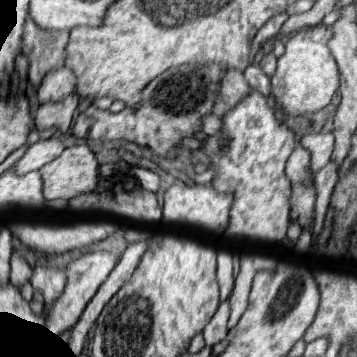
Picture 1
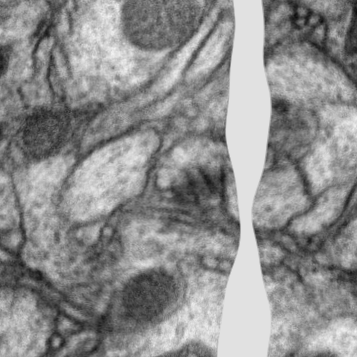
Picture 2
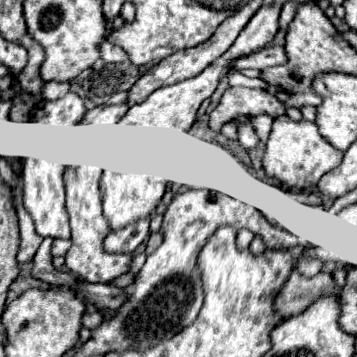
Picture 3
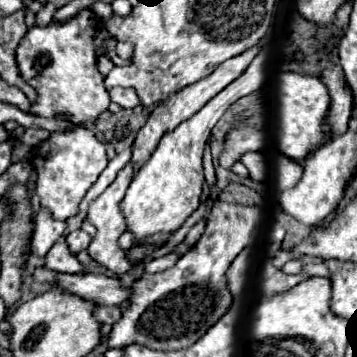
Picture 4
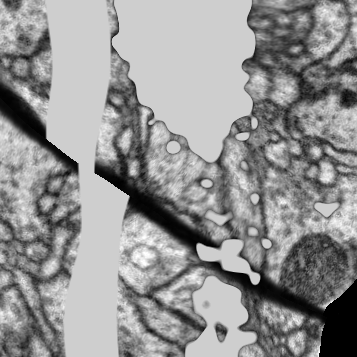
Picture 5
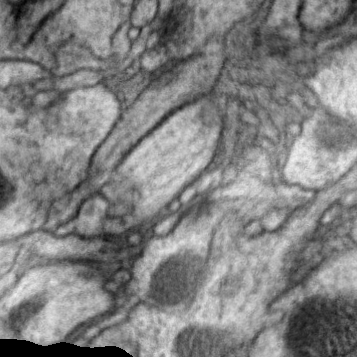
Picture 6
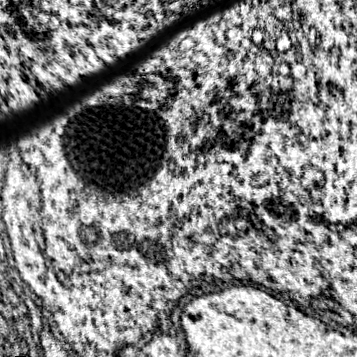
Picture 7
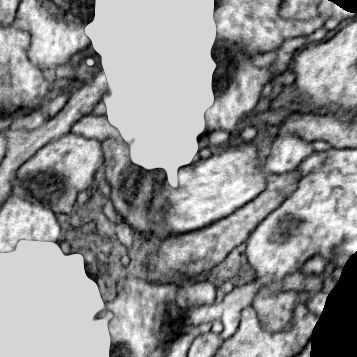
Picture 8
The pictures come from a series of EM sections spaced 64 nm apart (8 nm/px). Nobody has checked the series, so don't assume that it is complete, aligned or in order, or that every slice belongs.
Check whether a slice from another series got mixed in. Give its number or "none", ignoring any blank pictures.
7

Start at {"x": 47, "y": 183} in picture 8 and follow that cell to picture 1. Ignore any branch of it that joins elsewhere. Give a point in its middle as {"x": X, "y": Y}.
{"x": 71, "y": 172}

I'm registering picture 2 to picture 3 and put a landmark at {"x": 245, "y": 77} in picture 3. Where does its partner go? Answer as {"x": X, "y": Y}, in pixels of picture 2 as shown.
{"x": 191, "y": 119}

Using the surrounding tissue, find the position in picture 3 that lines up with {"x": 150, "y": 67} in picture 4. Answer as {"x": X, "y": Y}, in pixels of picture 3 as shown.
{"x": 152, "y": 26}

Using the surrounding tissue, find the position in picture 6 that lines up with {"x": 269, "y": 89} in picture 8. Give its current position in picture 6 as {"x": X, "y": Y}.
{"x": 124, "y": 275}

